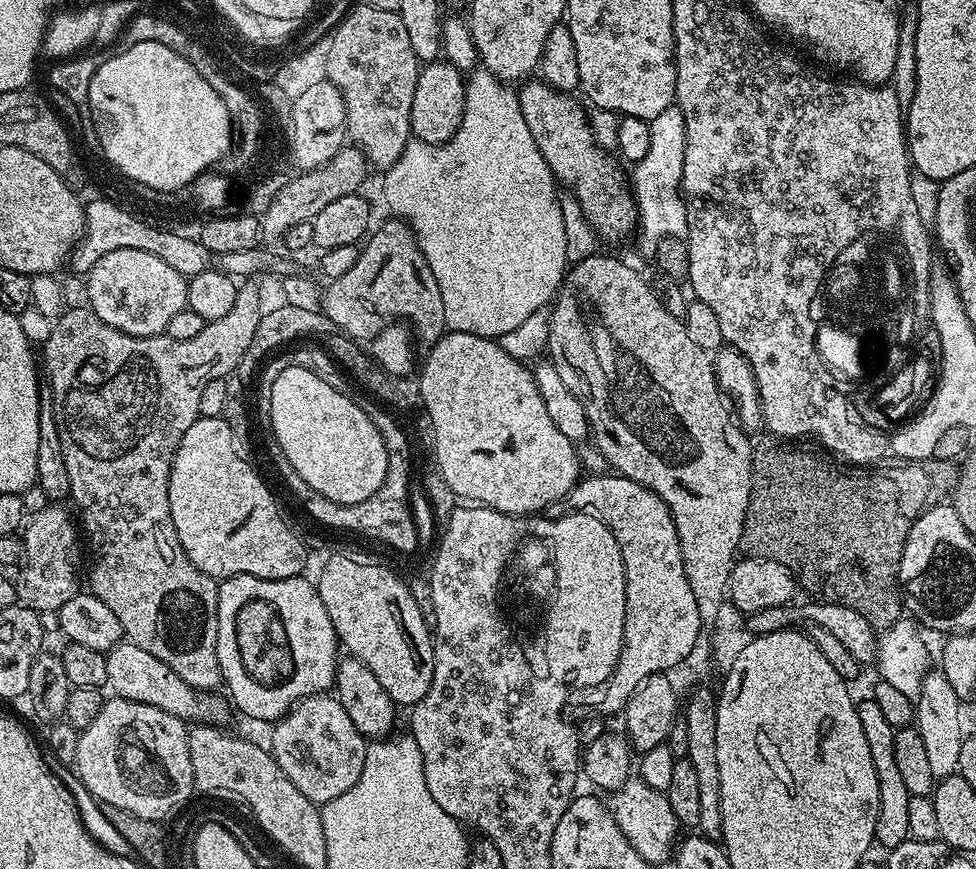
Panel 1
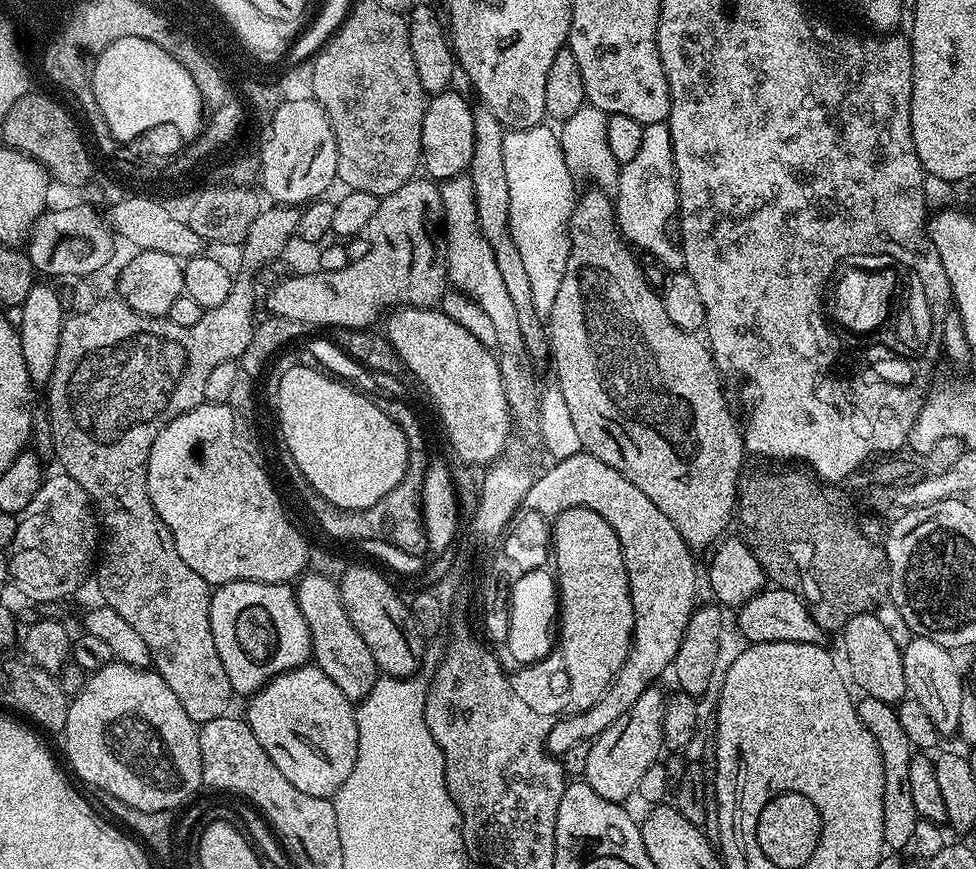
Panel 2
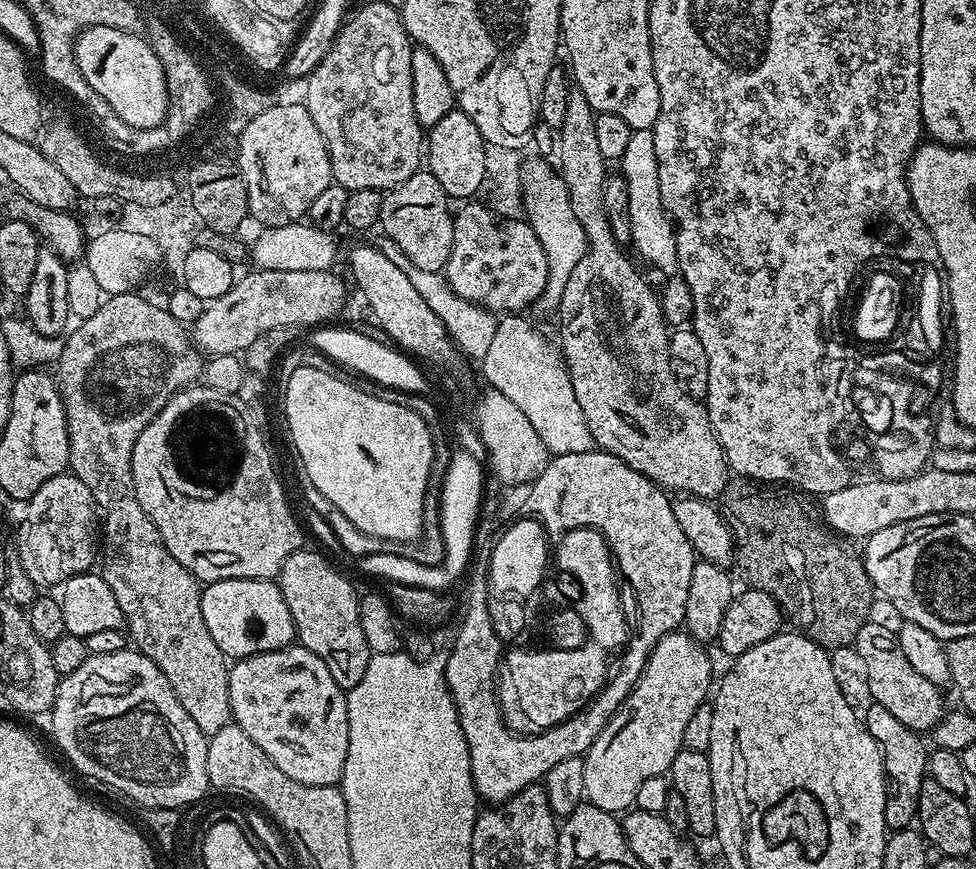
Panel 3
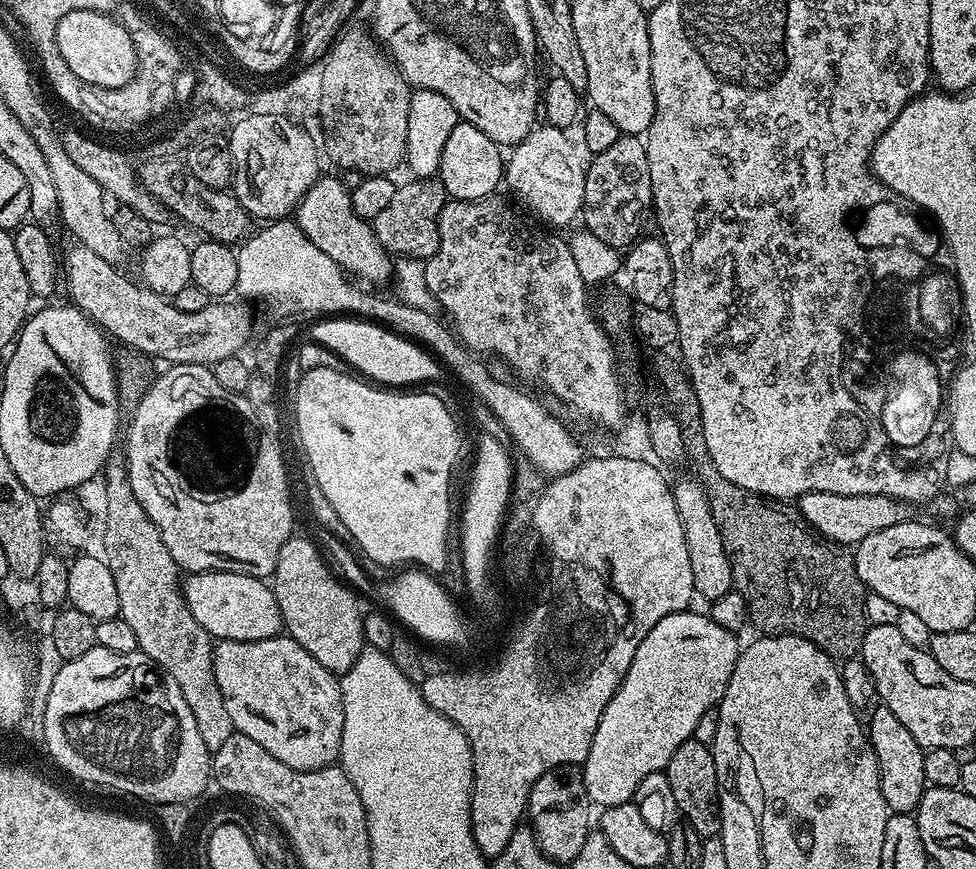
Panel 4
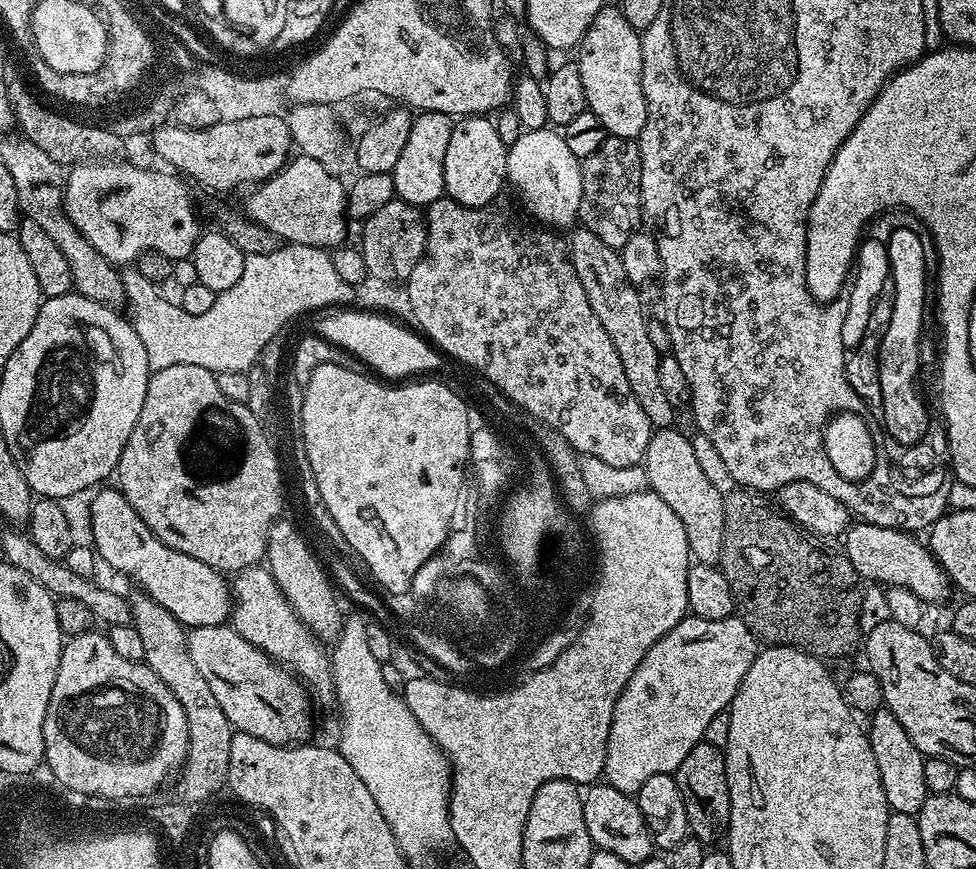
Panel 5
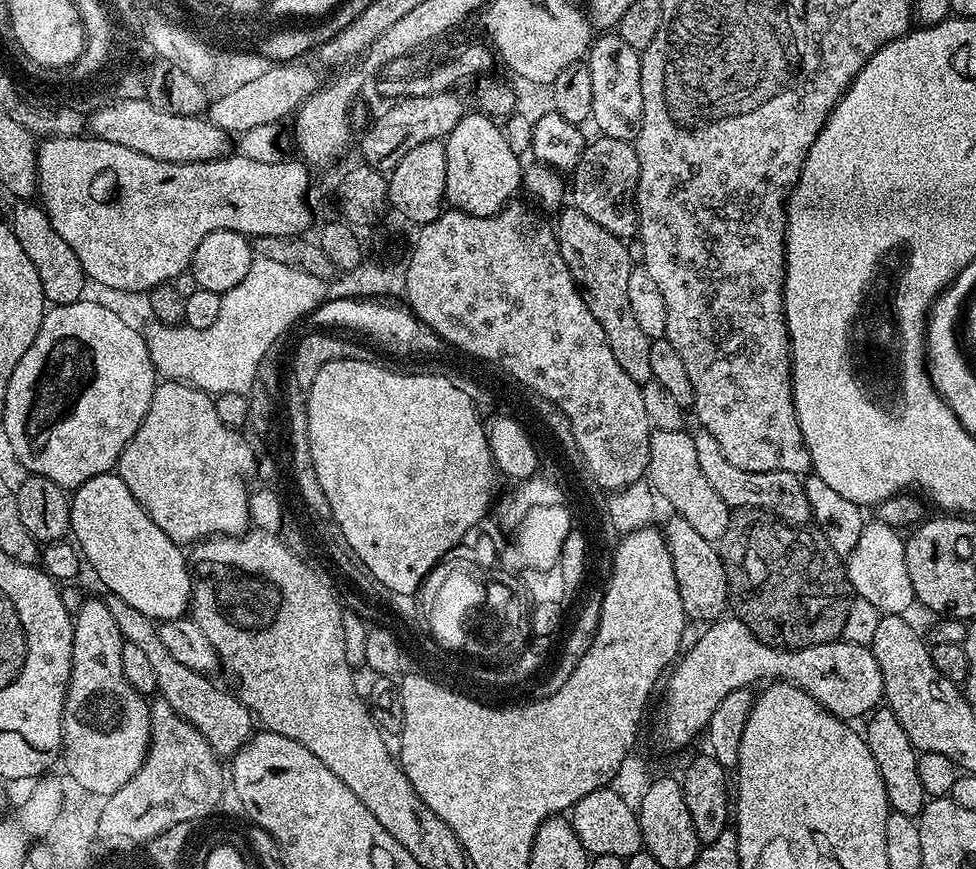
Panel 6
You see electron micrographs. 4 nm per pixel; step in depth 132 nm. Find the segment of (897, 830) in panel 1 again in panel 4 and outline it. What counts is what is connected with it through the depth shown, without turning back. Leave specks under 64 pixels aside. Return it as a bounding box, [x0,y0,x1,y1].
[866,706,926,813]

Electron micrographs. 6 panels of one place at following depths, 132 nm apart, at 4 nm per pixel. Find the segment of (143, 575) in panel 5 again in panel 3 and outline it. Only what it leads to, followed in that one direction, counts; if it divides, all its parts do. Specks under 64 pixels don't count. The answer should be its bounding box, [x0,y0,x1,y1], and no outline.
[200,579,296,660]

